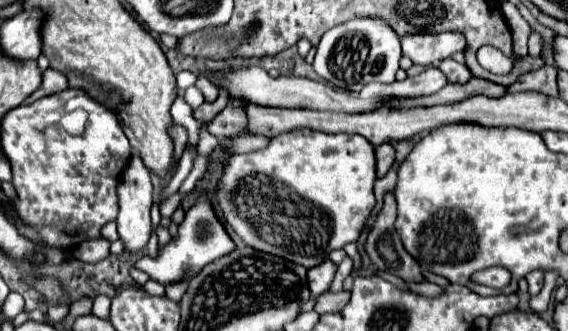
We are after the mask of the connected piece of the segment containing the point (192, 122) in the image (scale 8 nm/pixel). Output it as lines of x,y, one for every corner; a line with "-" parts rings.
178,95
178,97
174,99
174,103
172,103
172,107
170,107
170,117
172,117
174,123
178,123
178,125
182,125
182,127
188,129
188,141
190,141
192,145
196,145
196,143
198,143
200,121
196,121
196,119
192,117
192,107
184,101
182,95

